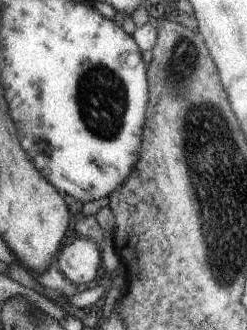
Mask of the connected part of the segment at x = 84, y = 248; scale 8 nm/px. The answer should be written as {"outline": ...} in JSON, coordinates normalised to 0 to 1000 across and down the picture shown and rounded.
{"outline":[[[312,715],[247,758],[227,803],[271,848],[328,867],[385,845],[409,788],[405,742],[377,724]]]}

